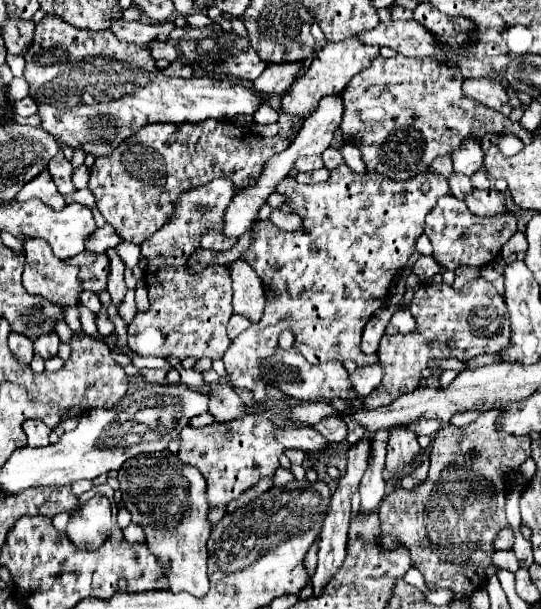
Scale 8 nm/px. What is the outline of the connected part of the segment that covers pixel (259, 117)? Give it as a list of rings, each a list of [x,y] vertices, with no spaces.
[[[262,104],[262,106],[258,106],[258,110],[254,112],[252,118],[258,124],[270,124],[270,122],[278,122],[278,112],[272,110],[268,104]]]

